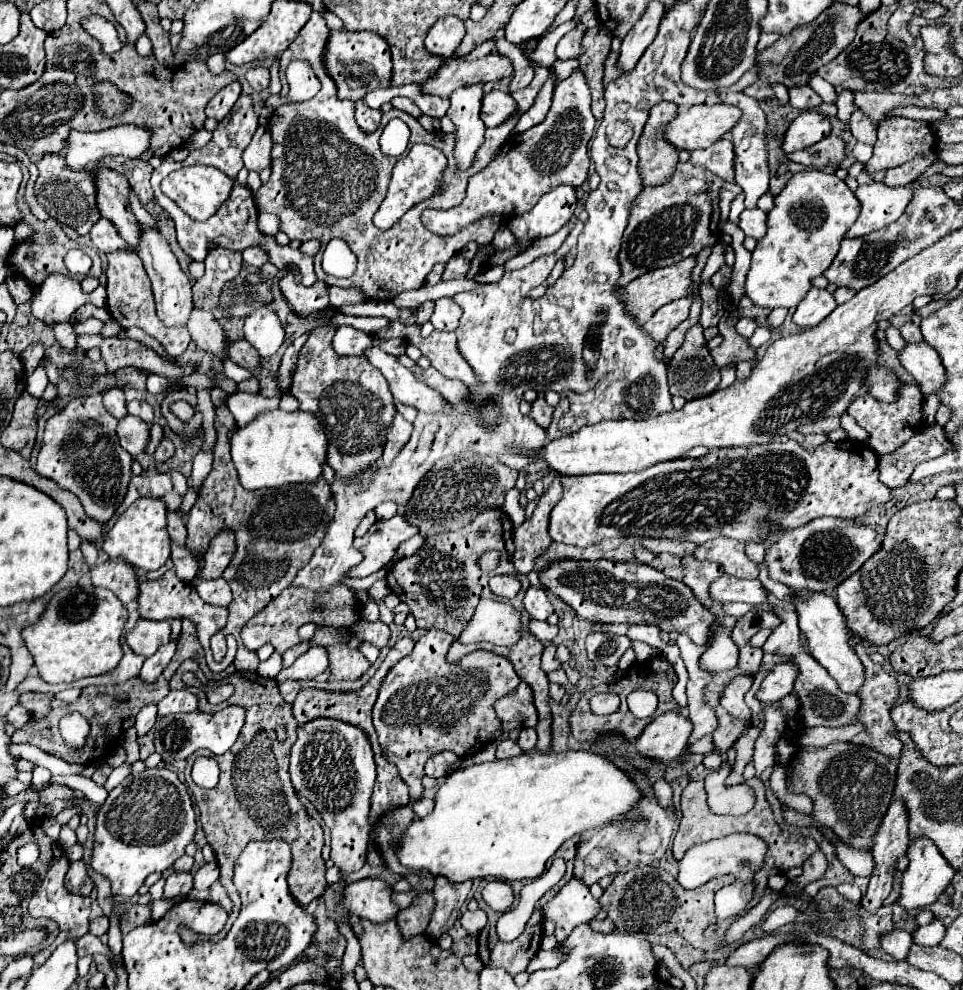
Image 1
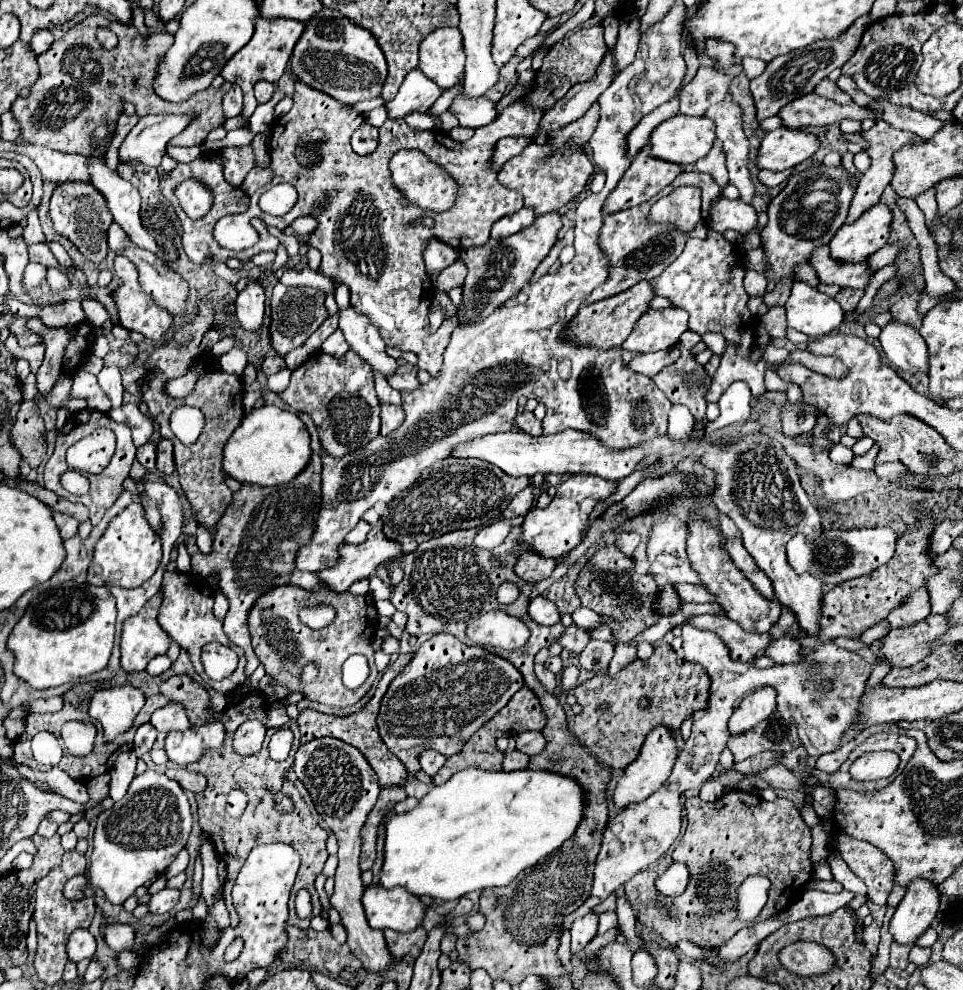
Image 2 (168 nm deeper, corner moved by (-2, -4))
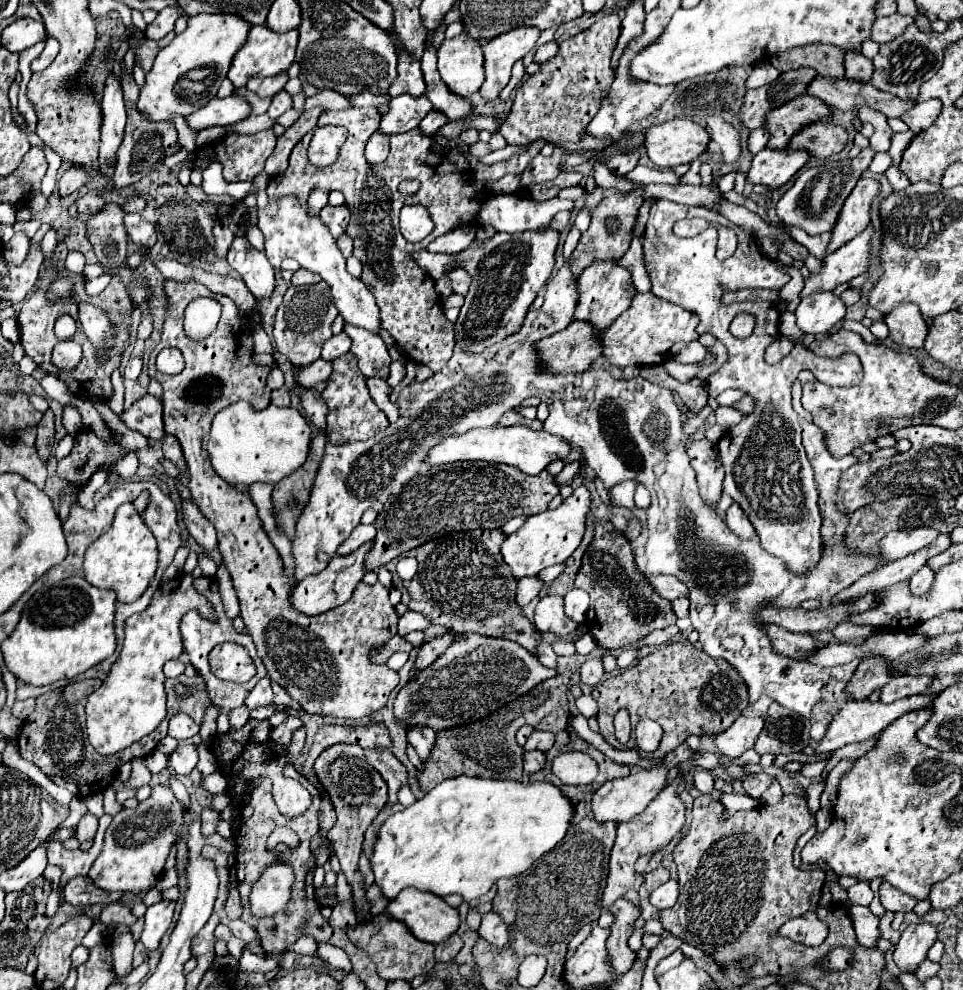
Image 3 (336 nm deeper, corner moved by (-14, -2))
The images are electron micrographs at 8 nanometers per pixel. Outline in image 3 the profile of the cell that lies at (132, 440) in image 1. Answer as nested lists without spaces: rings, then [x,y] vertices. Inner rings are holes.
[[[145,395],[131,405],[131,409],[121,413],[123,423],[129,429],[139,431],[147,439],[163,439],[163,405],[161,399]]]

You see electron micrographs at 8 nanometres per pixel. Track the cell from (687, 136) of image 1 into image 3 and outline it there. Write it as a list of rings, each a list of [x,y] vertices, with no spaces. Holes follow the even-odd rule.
[[[673,119],[645,131],[645,151],[657,167],[677,167],[695,161],[709,143],[709,133],[689,119]]]

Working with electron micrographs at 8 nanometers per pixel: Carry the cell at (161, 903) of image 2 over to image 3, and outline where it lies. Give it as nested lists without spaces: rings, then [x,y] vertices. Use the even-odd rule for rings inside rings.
[[[159,901],[151,907],[147,907],[145,929],[141,933],[141,943],[145,945],[145,949],[155,951],[159,947],[161,937],[165,935],[165,931],[171,925],[173,909],[175,909],[175,901]]]

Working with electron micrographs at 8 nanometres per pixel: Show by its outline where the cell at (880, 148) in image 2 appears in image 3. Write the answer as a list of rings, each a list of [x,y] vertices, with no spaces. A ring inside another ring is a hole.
[[[859,179],[851,195],[845,199],[843,209],[831,229],[831,241],[827,247],[827,255],[843,247],[847,241],[851,241],[855,235],[863,231],[869,223],[869,207],[873,197],[879,191],[879,183],[873,179]]]

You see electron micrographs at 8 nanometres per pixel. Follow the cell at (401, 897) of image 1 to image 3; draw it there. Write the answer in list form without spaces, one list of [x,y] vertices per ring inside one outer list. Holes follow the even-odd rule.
[[[453,935],[447,943],[437,945],[435,957],[437,957],[437,961],[451,961],[451,959],[455,959],[455,955],[461,951],[461,947],[463,947],[461,937],[459,937],[459,935]]]

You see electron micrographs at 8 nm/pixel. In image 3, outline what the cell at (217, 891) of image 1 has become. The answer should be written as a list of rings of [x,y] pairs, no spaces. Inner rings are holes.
[[[243,951],[243,957],[239,959],[239,967],[243,973],[267,973],[277,967],[277,959],[273,957],[257,957],[251,951]]]

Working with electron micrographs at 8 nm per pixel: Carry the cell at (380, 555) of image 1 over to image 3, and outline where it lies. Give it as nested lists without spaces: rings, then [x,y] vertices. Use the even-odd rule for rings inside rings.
[[[365,543],[363,547],[359,547],[359,551],[347,555],[347,557],[335,557],[335,559],[331,559],[329,565],[321,573],[305,577],[303,581],[299,581],[291,589],[291,599],[289,599],[291,605],[299,613],[313,617],[313,615],[321,615],[321,613],[325,613],[325,611],[329,611],[333,607],[343,605],[345,601],[349,601],[351,595],[353,595],[353,591],[355,591],[355,587],[357,587],[357,583],[365,575],[365,571],[363,571],[363,559],[365,559],[365,555],[369,551],[369,545],[371,543]]]

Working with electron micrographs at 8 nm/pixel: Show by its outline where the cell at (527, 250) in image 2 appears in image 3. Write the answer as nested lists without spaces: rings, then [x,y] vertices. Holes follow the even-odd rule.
[[[549,227],[545,233],[539,233],[539,231],[523,231],[523,233],[513,233],[513,235],[511,233],[495,233],[495,237],[489,239],[483,247],[477,247],[473,243],[471,247],[467,247],[463,253],[457,253],[457,255],[429,253],[427,249],[421,249],[421,251],[415,251],[411,255],[411,259],[421,269],[425,269],[433,279],[441,279],[443,273],[447,273],[447,267],[453,261],[461,263],[461,267],[465,267],[469,271],[469,275],[473,277],[473,283],[469,287],[469,293],[467,293],[465,303],[461,307],[459,319],[455,321],[455,343],[457,343],[457,347],[461,351],[475,355],[475,353],[485,351],[487,347],[503,341],[505,337],[509,337],[509,335],[513,335],[513,333],[517,333],[521,329],[529,305],[535,301],[535,297],[539,295],[539,291],[543,289],[545,281],[551,275],[557,245],[559,245],[559,233]]]

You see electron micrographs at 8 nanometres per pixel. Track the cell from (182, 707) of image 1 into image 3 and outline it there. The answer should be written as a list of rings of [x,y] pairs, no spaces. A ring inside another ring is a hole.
[[[177,713],[169,719],[169,735],[177,741],[191,739],[199,733],[199,725],[185,713]]]

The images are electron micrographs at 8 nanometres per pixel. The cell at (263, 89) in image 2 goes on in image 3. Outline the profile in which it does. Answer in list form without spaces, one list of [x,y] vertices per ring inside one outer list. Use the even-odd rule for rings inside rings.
[[[279,91],[279,93],[273,97],[273,103],[271,103],[271,107],[269,107],[267,115],[269,115],[271,119],[277,119],[277,117],[279,117],[279,115],[283,115],[285,111],[289,111],[291,107],[293,107],[291,95],[289,95],[287,91]]]

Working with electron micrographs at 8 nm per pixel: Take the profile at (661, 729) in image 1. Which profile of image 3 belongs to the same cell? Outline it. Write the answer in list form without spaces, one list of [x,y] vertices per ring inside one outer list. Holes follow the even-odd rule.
[[[657,765],[653,769],[647,769],[647,771],[631,773],[629,777],[623,777],[623,779],[611,779],[611,781],[603,783],[601,787],[595,789],[595,795],[593,795],[593,801],[591,801],[595,821],[597,823],[607,823],[607,821],[623,823],[627,819],[633,819],[665,787],[665,777],[667,777],[667,769],[663,765]]]

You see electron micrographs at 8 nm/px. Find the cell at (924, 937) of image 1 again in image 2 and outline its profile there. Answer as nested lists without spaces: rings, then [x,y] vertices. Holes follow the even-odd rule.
[[[915,945],[915,947],[911,949],[911,953],[909,953],[909,961],[915,963],[915,965],[919,965],[919,967],[927,965],[929,959],[931,959],[931,947],[917,947],[917,945]]]

